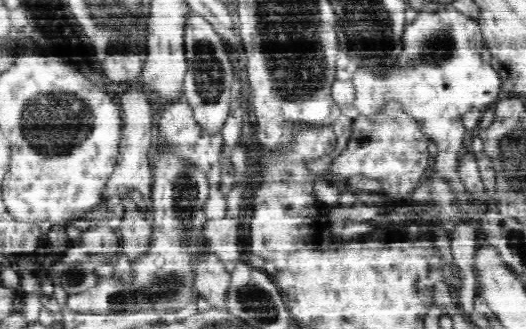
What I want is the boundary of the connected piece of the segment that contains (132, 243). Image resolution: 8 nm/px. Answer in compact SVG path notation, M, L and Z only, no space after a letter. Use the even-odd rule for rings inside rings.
M125 199L125 205L127 205L127 213L121 223L121 249L131 261L137 261L151 249L153 227L145 223L141 215L137 215L133 201Z

